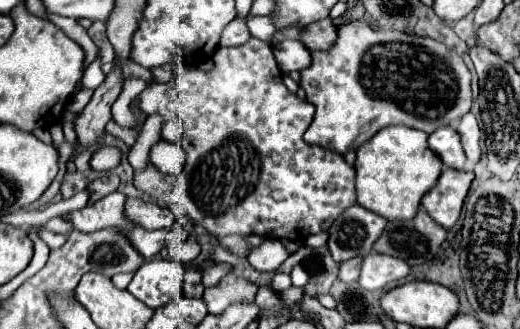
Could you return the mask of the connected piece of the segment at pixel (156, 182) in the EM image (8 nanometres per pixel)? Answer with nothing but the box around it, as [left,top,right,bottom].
[134,38,356,244]

